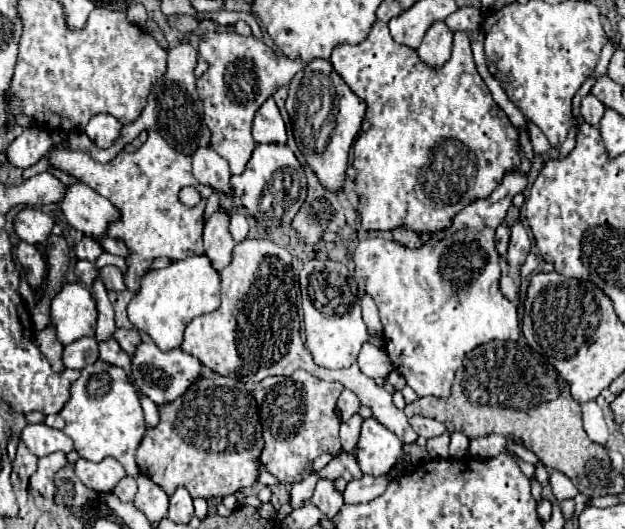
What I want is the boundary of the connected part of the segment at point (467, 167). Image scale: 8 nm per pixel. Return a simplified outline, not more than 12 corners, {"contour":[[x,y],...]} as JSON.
{"contour":[[374,22],[366,100],[364,230],[448,230],[520,166],[470,38],[442,68]]}

